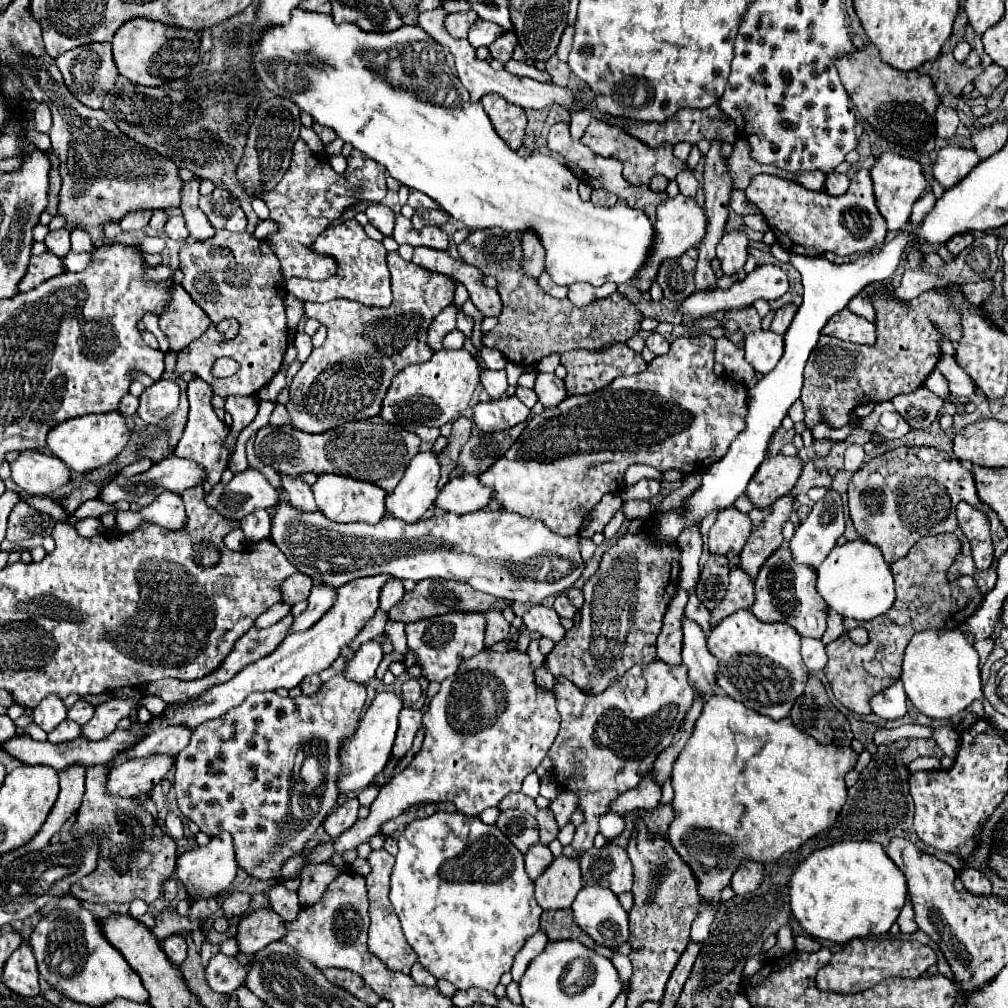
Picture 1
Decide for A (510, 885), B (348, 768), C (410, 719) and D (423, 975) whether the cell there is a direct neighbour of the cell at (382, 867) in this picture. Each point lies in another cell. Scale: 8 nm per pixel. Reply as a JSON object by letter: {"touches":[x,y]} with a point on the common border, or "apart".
{"A":{"touches":[397,914]},"B":"apart","C":"apart","D":{"touches":[412,967]}}

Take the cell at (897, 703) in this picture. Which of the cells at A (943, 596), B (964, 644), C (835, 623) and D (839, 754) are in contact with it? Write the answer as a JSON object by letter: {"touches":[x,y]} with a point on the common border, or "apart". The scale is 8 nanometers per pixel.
{"A":{"touches":[877,693]},"B":{"touches":[904,689]},"C":"apart","D":"apart"}

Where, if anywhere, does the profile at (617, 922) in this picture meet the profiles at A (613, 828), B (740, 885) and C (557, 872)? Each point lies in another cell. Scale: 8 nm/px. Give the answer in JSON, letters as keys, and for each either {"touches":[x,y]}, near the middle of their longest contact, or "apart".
{"A":"apart","B":"apart","C":{"touches":[575,896]}}

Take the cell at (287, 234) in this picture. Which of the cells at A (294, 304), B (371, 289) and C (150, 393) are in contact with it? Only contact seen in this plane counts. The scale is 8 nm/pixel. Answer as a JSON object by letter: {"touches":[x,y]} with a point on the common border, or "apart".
{"A":"apart","B":{"touches":[318,254]},"C":"apart"}

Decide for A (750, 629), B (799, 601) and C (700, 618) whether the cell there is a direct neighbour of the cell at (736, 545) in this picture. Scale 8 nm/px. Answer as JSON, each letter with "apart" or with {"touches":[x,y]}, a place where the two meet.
{"A":"apart","B":"apart","C":"apart"}

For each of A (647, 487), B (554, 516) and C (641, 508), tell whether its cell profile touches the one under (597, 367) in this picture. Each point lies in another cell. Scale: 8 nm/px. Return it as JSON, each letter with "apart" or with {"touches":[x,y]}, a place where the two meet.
{"A":"apart","B":{"touches":[609,384]},"C":"apart"}

